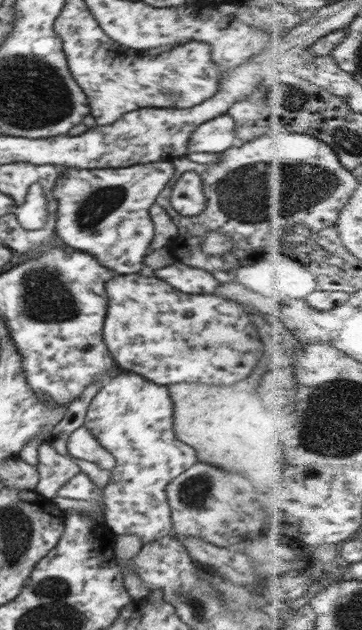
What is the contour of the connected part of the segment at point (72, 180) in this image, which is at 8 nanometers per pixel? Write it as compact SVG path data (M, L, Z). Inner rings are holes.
M171 161L134 164L127 168L64 167L56 178L52 192L57 201L55 230L60 243L92 254L102 265L119 275L139 273L147 263L150 244L154 239L150 208L173 173L174 166Z

